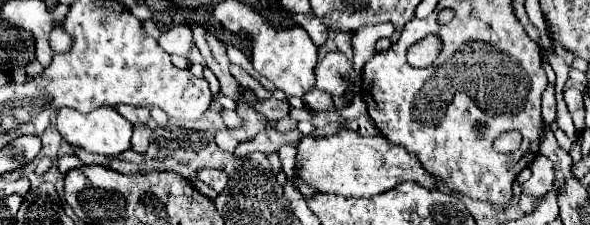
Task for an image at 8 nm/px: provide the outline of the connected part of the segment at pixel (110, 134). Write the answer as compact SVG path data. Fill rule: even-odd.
M102 107L88 115L82 115L74 109L60 109L56 127L70 145L78 145L86 149L88 153L98 153L98 155L118 155L130 149L130 139L132 139L132 129L134 129L132 123L126 121L114 107Z

